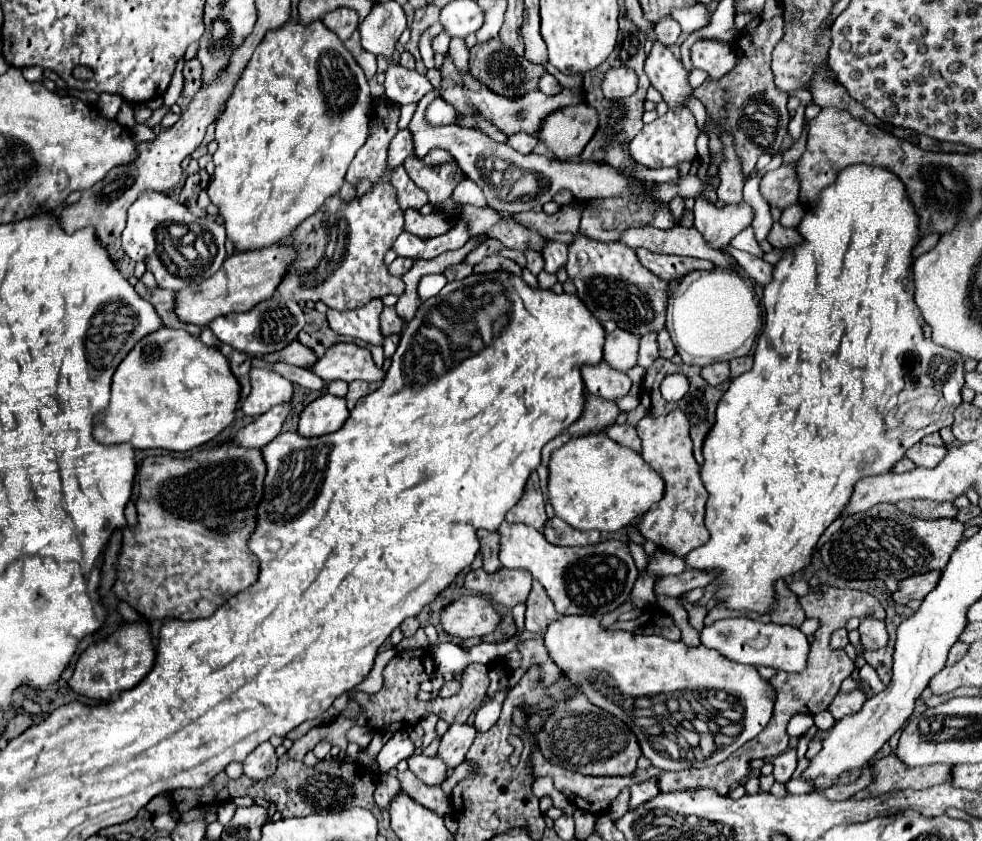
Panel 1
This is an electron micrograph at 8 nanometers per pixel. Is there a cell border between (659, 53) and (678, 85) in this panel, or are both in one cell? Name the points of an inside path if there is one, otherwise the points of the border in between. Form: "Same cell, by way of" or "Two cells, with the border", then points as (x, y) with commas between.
Same cell, by way of (660, 61)

